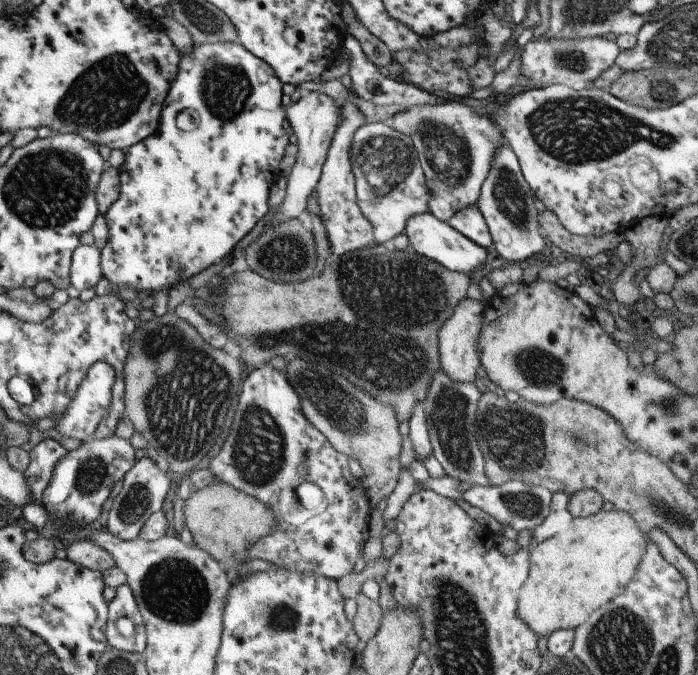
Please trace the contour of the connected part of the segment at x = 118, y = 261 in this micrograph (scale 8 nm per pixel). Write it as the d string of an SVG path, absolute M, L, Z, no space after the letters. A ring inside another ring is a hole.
M220 40L218 43L202 44L193 42L193 49L189 53L181 54L176 79L167 92L158 128L149 137L140 140L139 143L133 144L126 150L124 164L121 164L119 168L121 189L118 200L104 214L108 227L108 238L106 245L101 250L101 271L103 276L113 284L115 290L118 284L133 285L138 292L149 290L152 294L166 290L166 288L170 290L177 283L192 278L195 274L206 270L208 266L230 256L234 246L266 216L269 209L268 192L270 192L270 186L282 175L280 163L285 148L290 144L288 137L291 131L287 109L282 105L282 85L283 82L276 76L273 68L248 52L238 41ZM184 110L198 112L198 126L194 130L184 131L176 126L176 116Z

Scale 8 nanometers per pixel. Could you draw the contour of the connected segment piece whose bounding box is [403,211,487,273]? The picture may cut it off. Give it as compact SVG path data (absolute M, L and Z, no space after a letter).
M426 211L420 215L412 215L407 220L403 233L409 238L409 243L412 244L412 248L420 256L436 261L452 272L472 272L486 258L487 252L484 247L478 246L447 222L436 218L430 211Z

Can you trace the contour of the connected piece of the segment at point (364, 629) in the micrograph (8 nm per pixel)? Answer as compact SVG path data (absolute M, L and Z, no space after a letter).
M362 591L354 599L357 609L353 629L359 640L367 643L379 629L384 610L378 601L370 600Z

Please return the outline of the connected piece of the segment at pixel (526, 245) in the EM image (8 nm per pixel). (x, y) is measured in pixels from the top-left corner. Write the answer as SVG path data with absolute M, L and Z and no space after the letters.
M502 143L495 152L476 205L485 218L495 249L502 258L525 265L533 254L543 254L544 236L539 228L533 190L526 182L518 157L508 143Z

